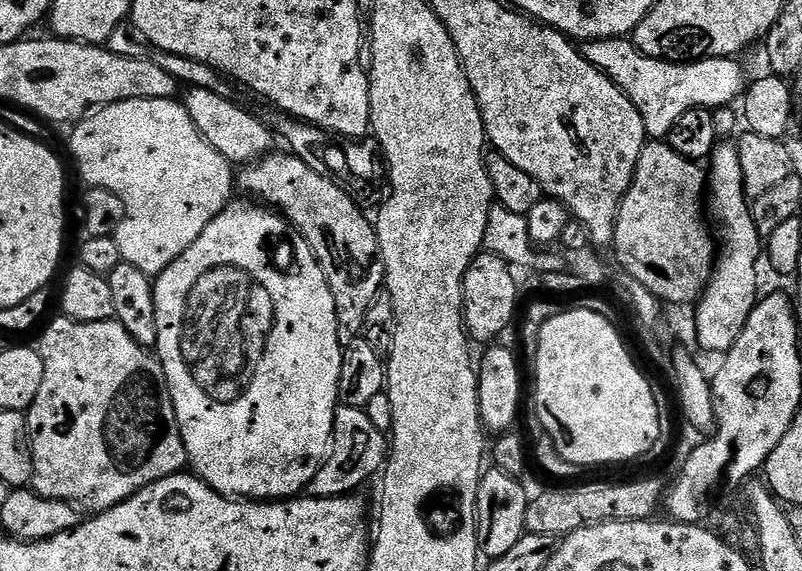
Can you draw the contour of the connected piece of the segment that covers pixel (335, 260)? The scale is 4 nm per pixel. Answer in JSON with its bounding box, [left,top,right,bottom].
[238,154,386,346]

